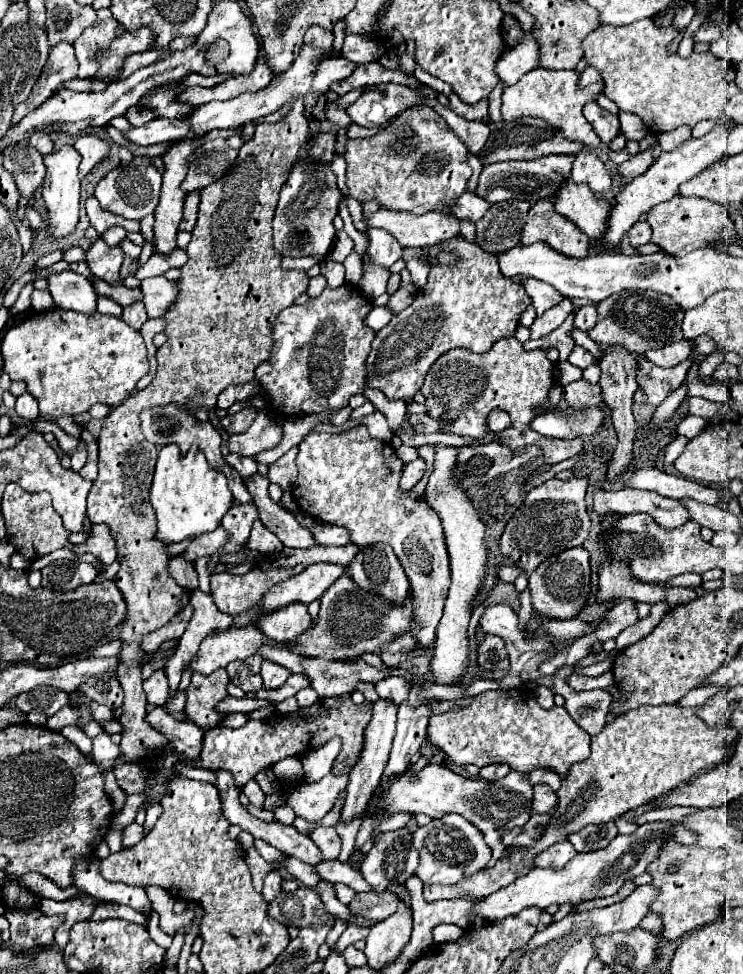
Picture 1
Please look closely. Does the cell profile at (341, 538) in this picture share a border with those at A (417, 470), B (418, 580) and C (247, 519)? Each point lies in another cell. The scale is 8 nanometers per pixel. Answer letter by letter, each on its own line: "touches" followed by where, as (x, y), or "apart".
A: apart
B: touches (341, 527)
C: apart

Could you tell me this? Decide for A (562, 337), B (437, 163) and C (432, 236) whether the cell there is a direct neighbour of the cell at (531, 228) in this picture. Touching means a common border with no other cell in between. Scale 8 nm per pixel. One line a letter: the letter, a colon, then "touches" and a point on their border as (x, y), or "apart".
A: apart
B: apart
C: apart

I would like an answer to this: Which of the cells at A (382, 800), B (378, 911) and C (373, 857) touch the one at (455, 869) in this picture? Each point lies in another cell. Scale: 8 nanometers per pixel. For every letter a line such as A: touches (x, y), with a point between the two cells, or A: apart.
A: touches (470, 822)
B: apart
C: touches (417, 851)

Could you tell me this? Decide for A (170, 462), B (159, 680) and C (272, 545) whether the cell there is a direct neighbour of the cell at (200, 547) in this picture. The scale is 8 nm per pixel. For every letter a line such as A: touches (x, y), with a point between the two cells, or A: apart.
A: touches (208, 532)
B: apart
C: apart

